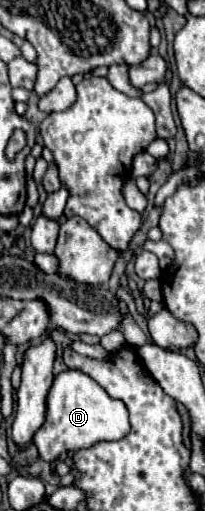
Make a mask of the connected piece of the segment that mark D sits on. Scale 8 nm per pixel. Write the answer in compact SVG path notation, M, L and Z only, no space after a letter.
M66 370L58 374L58 378L50 388L46 422L36 432L34 444L38 446L40 458L52 462L56 456L64 452L78 452L104 440L110 442L120 440L128 432L130 432L130 422L126 404L122 404L122 400L110 398L108 392L88 374L80 370Z

